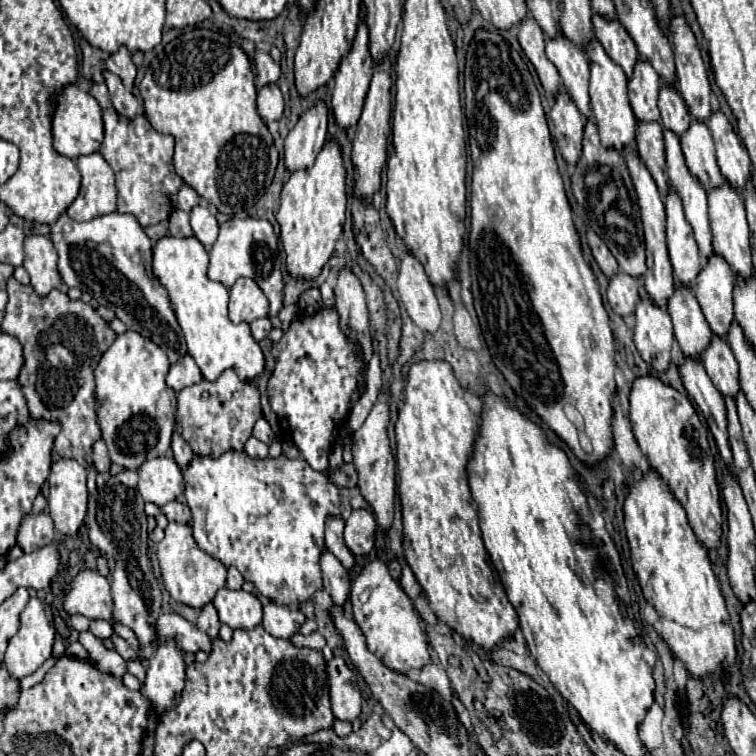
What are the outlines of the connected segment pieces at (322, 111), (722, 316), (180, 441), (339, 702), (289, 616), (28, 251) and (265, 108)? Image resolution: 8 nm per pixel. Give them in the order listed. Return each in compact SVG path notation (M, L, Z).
M317 103L309 109L285 139L285 167L293 173L315 163L327 137L327 107Z
M713 253L705 259L699 275L693 281L695 297L713 333L727 337L733 321L733 271L729 263Z
M173 431L173 457L175 457L179 467L185 467L193 457L193 451L191 451L189 443L177 431Z
M341 657L327 659L327 673L335 717L341 721L355 721L361 713L361 693L355 673L345 665Z
M267 603L263 607L263 627L273 637L289 639L299 631L303 623L305 623L305 615L299 609L277 605L277 603Z
M31 235L25 239L25 261L23 267L31 277L31 287L39 297L49 295L51 289L61 285L57 271L57 251L49 237Z
M267 83L257 89L257 111L263 121L277 121L283 115L283 95L277 83Z

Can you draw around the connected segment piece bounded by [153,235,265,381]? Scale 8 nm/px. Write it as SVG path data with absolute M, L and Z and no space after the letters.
M165 235L153 245L153 275L169 293L169 303L183 329L189 355L193 355L203 377L213 381L213 377L219 377L227 367L233 367L241 381L253 381L265 371L261 347L253 339L247 323L233 325L229 321L229 289L207 277L207 265L209 253L197 237L179 239Z

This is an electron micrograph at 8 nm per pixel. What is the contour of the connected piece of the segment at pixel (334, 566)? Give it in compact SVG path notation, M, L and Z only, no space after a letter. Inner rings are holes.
M323 549L321 553L321 573L323 573L323 587L325 591L331 593L333 603L343 605L351 589L351 579L347 569L329 549Z

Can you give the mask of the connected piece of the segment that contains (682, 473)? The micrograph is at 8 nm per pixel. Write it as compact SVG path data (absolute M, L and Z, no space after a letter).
M653 375L637 377L629 393L629 417L635 439L645 453L649 465L665 479L671 493L687 511L689 525L707 549L715 549L721 539L721 503L719 485L715 479L715 461L707 443L707 431L699 421L687 395L681 395L671 385Z

